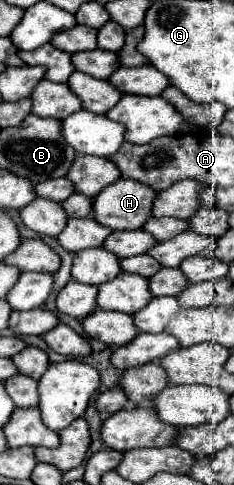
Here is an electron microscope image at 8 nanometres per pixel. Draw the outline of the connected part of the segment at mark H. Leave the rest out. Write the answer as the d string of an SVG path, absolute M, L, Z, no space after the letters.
M118 179L92 201L92 217L114 231L140 229L150 217L154 191L132 179Z

